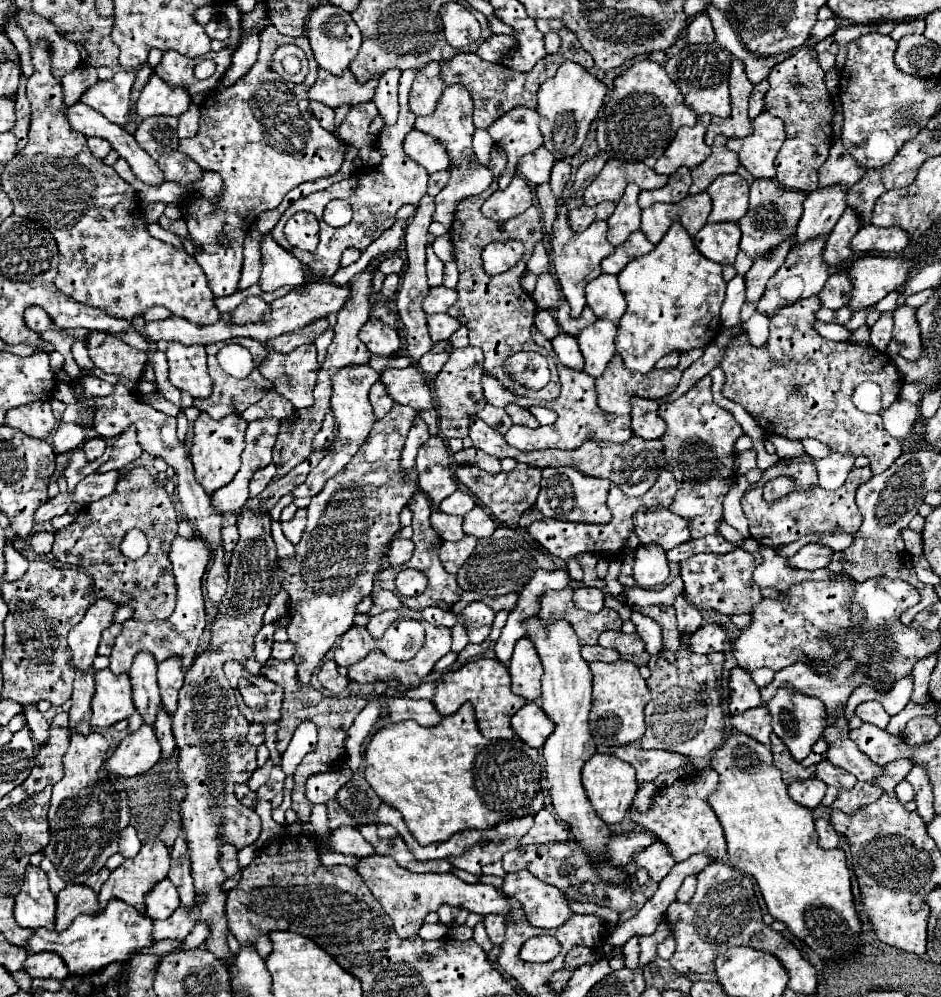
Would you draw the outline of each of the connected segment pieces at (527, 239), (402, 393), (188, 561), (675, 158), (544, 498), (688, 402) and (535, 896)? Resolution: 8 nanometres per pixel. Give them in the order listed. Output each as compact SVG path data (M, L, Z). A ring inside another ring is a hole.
M493 148L491 158L489 158L489 170L493 172L493 182L480 195L465 198L457 204L451 240L455 246L455 262L459 268L459 284L455 288L459 292L459 300L449 308L447 314L455 316L461 324L469 326L469 344L479 346L483 350L485 372L499 378L503 382L503 386L515 390L517 382L513 378L509 378L503 370L503 364L511 356L511 352L531 350L531 352L539 352L539 354L547 356L545 348L537 346L531 338L531 326L533 326L533 316L537 312L537 306L533 304L533 298L519 284L519 278L525 274L525 266L533 254L533 248L543 240L545 234L543 234L541 210L537 204L527 208L525 214L511 218L511 222L505 222L503 226L495 224L493 220L489 220L481 214L481 204L498 190L498 178L501 176L505 164L507 164L505 152L501 148ZM511 238L525 242L525 256L509 272L501 272L495 276L487 274L481 264L481 250L495 240L511 240Z
M407 366L403 370L387 368L381 372L381 382L387 386L395 402L415 408L417 412L433 408L431 388L423 380L417 366Z
M177 536L169 550L169 560L173 564L173 576L177 584L177 606L175 612L167 620L151 620L141 622L137 618L129 618L123 622L123 632L115 638L113 652L109 656L111 660L111 672L121 674L129 670L129 664L133 662L133 656L141 650L153 652L155 660L165 660L169 656L181 656L183 668L189 668L193 664L193 656L199 644L199 638L205 628L205 606L203 606L203 594L201 594L201 578L205 572L205 566L209 562L209 548L205 542L199 542L197 538L181 538Z
M703 114L697 118L695 126L679 128L673 142L665 150L665 154L657 160L655 172L659 174L673 174L679 166L695 168L709 158L711 148L703 142L703 136L711 124L711 116Z
M545 468L541 478L541 492L535 506L547 518L605 524L609 522L609 508L605 506L609 484L609 480L585 476L573 468Z
M711 376L701 378L677 400L661 402L659 416L667 422L667 432L661 438L667 456L665 470L673 472L677 480L677 494L669 510L689 522L691 538L717 534L717 524L723 518L723 500L735 480L733 444L743 430L727 410L715 406Z
M521 870L517 874L507 874L501 890L509 898L521 902L525 916L533 926L559 928L573 916L565 894L559 888L541 882L531 872Z

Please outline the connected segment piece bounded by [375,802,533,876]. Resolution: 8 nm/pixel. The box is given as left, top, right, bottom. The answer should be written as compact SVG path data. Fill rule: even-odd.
M381 802L379 808L377 808L377 812L375 812L375 824L377 824L377 826L391 824L391 826L399 832L399 836L405 840L409 852L411 852L417 860L449 860L455 868L461 868L461 870L465 870L465 872L471 872L471 874L481 876L481 868L483 868L485 864L497 862L497 860L503 858L505 852L519 848L519 840L531 830L533 818L531 818L531 816L523 816L521 820L509 820L509 822L505 822L505 824L497 824L497 828L489 828L489 832L473 832L473 830L469 830L469 832L459 832L457 836L451 836L451 838L445 840L445 842L437 842L437 844L429 844L429 846L421 846L421 844L411 836L411 832L407 830L405 822L401 820L401 814L399 814L395 808L391 808L389 804L385 804L385 802Z

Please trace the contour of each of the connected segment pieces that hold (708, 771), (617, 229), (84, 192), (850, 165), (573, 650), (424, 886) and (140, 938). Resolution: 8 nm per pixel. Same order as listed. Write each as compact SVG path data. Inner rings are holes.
M705 768L703 778L697 784L693 778L691 780L683 778L673 782L671 786L659 788L657 794L653 796L651 810L647 814L631 810L631 820L647 828L655 838L659 838L669 848L669 852L677 862L699 852L711 856L713 860L721 860L727 854L727 844L723 838L723 828L719 824L719 818L707 802L707 796L717 788L718 783L718 773L713 768Z
M627 184L623 198L617 202L615 212L607 220L609 244L621 246L631 232L639 230L639 226L641 226L641 208L637 206L639 192L641 190L637 188L637 184Z
M43 40L31 44L31 64L33 74L27 78L27 98L31 102L29 142L5 166L3 190L15 206L15 214L39 222L57 240L59 274L55 278L55 286L77 302L97 306L105 312L111 312L113 316L129 320L135 316L143 316L145 310L153 306L165 306L175 316L189 322L201 326L215 324L221 314L213 304L213 292L207 286L207 278L201 266L187 252L175 250L173 246L153 238L147 232L143 210L135 200L135 190L123 178L119 178L113 168L105 166L103 160L97 160L87 148L87 138L69 126L69 120L65 116L67 106L63 104L61 80L51 72L51 48L47 48Z
M835 140L829 150L829 158L819 168L819 190L829 186L841 186L849 190L861 180L863 174L865 170L849 156L849 152L845 152L841 140Z
M529 616L521 622L527 632L527 638L535 644L537 654L543 664L543 694L541 708L555 722L553 734L543 744L543 758L547 768L547 788L551 792L551 802L561 820L571 826L571 834L585 850L599 860L607 838L611 836L609 826L595 814L583 786L581 786L581 768L597 752L593 736L589 732L589 710L591 710L591 670L589 664L579 654L579 640L573 632L573 626L567 622L545 624L539 616Z
M379 854L361 858L357 872L363 876L365 884L369 886L371 894L379 900L383 910L391 916L393 930L401 938L415 936L419 932L421 924L423 924L425 914L435 912L441 904L461 906L461 908L475 912L475 914L481 914L481 916L501 914L501 916L505 916L505 920L511 918L509 898L499 888L495 888L491 884L483 884L483 882L467 884L467 882L459 880L453 872L447 872L447 874L415 874L415 872L409 872L409 870L397 866L397 862L389 860L389 856L379 856Z
M117 898L107 902L107 908L99 914L83 914L81 918L73 920L73 924L63 930L35 930L35 936L29 940L29 952L43 952L53 950L61 954L71 974L89 974L97 972L101 966L107 966L109 962L125 962L133 954L139 954L139 950L149 948L153 942L153 920L149 920L147 914L141 914L127 902L121 902Z

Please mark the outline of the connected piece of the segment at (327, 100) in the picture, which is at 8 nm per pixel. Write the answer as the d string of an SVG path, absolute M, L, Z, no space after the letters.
M321 68L317 82L309 90L309 100L317 100L329 108L339 108L343 104L371 100L375 86L375 80L369 84L359 84L351 70L345 70L341 76L333 76Z

